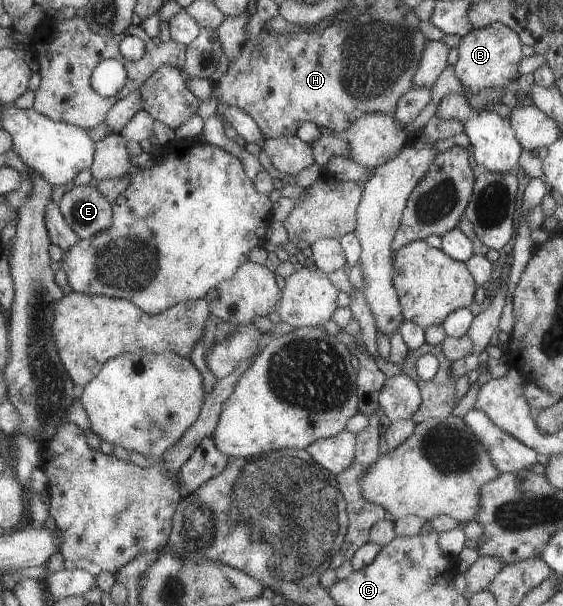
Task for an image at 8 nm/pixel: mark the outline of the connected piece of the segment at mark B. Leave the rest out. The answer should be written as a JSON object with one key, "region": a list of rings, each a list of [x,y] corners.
{"region":[[[495,22],[484,28],[472,29],[461,38],[457,48],[459,58],[454,65],[456,76],[474,94],[484,89],[506,89],[519,76],[522,62],[522,44],[518,33],[504,23]]]}

